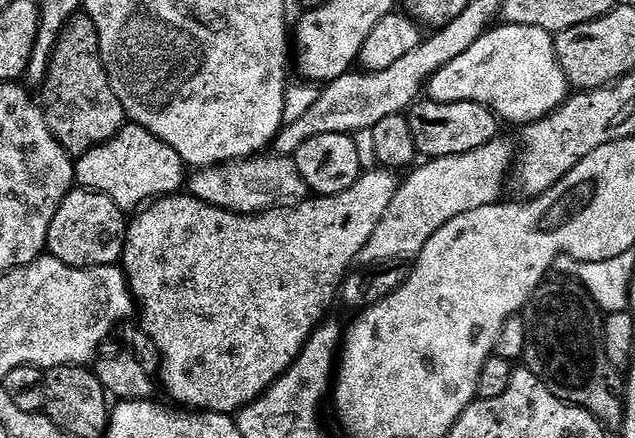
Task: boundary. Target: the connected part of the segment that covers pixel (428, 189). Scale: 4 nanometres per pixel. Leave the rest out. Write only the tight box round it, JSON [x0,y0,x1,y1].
[363,137,514,264]

